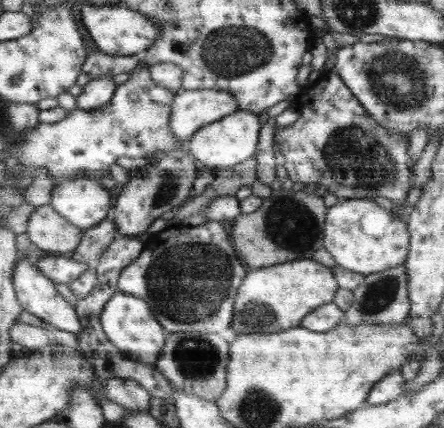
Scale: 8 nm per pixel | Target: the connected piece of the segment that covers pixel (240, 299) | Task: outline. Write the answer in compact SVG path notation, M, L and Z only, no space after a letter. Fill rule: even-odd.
M297 259L265 268L248 269L235 295L231 328L235 334L269 334L295 328L306 314L334 300L338 290L332 270L313 259Z

